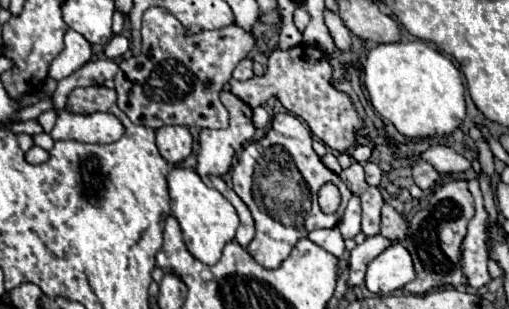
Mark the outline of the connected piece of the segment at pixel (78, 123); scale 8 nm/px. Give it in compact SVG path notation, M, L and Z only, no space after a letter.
M62 108L58 120L50 132L54 140L78 140L94 144L116 142L124 134L122 122L110 112L92 112L80 114Z

